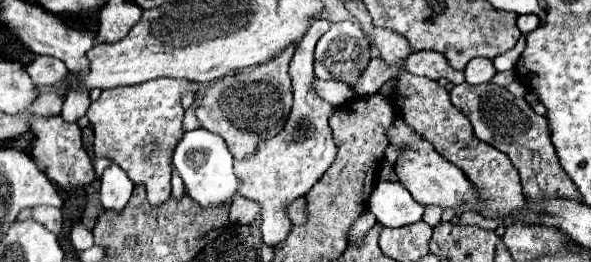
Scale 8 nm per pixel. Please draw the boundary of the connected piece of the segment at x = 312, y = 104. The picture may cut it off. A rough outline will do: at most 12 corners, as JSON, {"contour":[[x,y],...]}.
{"contour":[[316,18],[290,60],[294,104],[282,132],[234,160],[240,194],[280,244],[286,206],[336,156],[334,104],[312,86]]}

